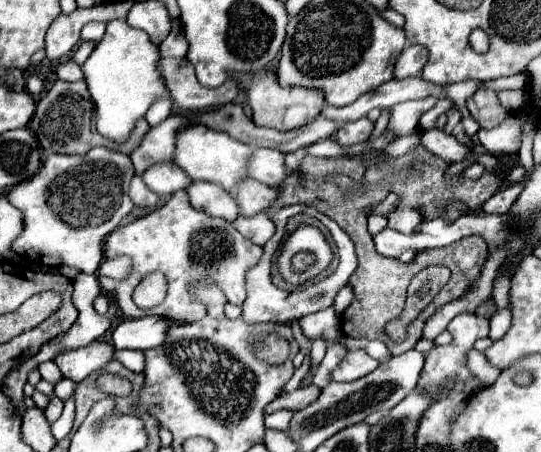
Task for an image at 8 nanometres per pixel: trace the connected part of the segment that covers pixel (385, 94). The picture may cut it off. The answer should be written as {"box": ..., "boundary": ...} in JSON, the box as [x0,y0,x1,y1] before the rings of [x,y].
{"box":[323,78,445,122],"boundary":[[[407,78],[407,80],[391,80],[385,82],[383,86],[363,94],[361,98],[357,98],[353,104],[343,106],[343,108],[335,108],[335,106],[325,106],[323,114],[331,120],[337,122],[351,122],[351,120],[359,120],[363,116],[367,116],[369,110],[373,108],[391,108],[399,102],[407,102],[407,100],[417,100],[417,98],[425,98],[425,96],[435,96],[435,98],[445,98],[443,88],[429,84],[421,78]]]}

